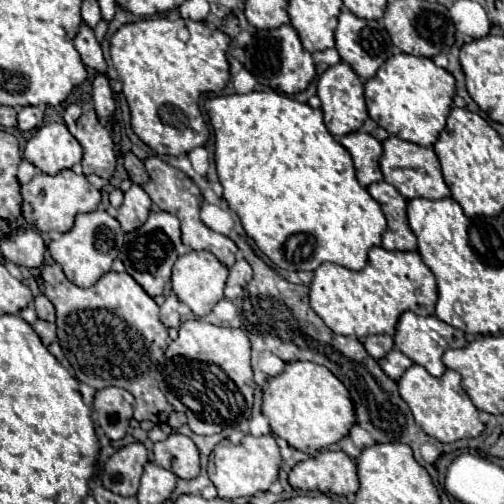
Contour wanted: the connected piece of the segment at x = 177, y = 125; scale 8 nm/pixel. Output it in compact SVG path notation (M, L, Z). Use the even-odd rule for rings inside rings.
M154 15L139 19L139 22L133 24L123 24L113 34L109 48L113 66L117 68L119 80L123 84L123 96L131 110L133 132L159 156L179 156L187 154L197 146L203 146L209 138L209 130L205 126L203 116L197 110L197 100L199 92L217 92L225 88L229 80L229 62L227 62L229 36L219 30L209 30L203 22L181 20L181 18L169 20Z

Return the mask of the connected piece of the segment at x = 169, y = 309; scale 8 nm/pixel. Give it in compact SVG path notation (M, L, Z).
M169 296L167 300L165 300L165 304L161 306L161 322L167 326L167 328L179 328L179 312L177 312L177 306L179 306L179 300L177 300L177 296Z

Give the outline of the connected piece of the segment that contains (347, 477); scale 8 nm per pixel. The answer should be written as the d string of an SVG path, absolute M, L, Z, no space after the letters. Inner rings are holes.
M323 450L313 458L307 458L303 462L297 462L291 472L289 472L289 484L295 490L319 490L319 492L329 492L337 496L347 496L359 488L359 478L357 478L357 466L355 462L345 454L345 452L335 452L335 450Z

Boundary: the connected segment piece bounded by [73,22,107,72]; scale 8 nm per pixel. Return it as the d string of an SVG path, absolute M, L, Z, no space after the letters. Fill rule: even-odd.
M81 22L79 32L77 32L77 36L73 38L73 44L75 44L77 52L81 54L81 60L83 60L85 66L95 68L97 72L105 72L105 70L107 70L107 64L105 64L101 46L99 46L99 42L97 42L93 30L91 30L85 22Z

